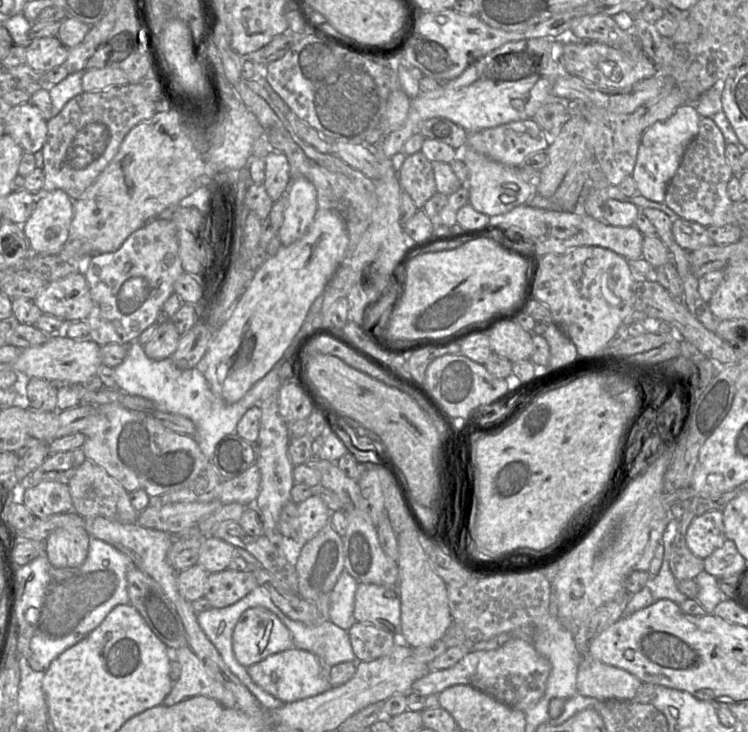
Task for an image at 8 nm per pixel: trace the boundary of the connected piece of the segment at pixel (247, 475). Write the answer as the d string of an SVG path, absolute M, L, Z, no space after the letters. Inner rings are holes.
M256 463L240 475L222 480L219 486L218 499L223 503L238 502L253 506L261 486L261 474Z

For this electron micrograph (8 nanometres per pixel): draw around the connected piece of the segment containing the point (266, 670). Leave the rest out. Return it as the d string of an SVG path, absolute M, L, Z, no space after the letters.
M292 647L288 650L269 655L262 661L247 667L253 682L264 691L284 703L290 703L320 694L330 685L331 667L321 665L320 659L312 652Z

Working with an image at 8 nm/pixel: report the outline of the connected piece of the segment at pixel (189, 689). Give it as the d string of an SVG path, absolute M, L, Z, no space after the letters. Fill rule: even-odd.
M189 646L173 651L172 659L180 663L181 674L163 705L172 706L191 697L206 696L227 708L237 707L233 693L210 674Z

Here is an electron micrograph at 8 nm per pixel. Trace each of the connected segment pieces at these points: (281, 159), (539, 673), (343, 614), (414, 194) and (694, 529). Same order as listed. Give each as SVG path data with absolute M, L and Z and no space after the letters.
M278 151L268 153L265 156L263 185L273 202L278 200L284 193L287 193L291 180L287 157Z
M514 638L495 650L470 651L450 668L431 670L412 684L411 691L427 697L439 695L453 685L470 685L525 713L544 695L550 671L550 663L536 651L533 644Z
M344 570L330 592L329 620L347 631L357 621L354 606L358 584L357 579Z
M419 151L406 156L398 172L402 190L407 192L418 210L437 193L432 163Z
M708 511L696 517L686 533L686 545L693 555L704 560L726 540L723 514L721 511Z

